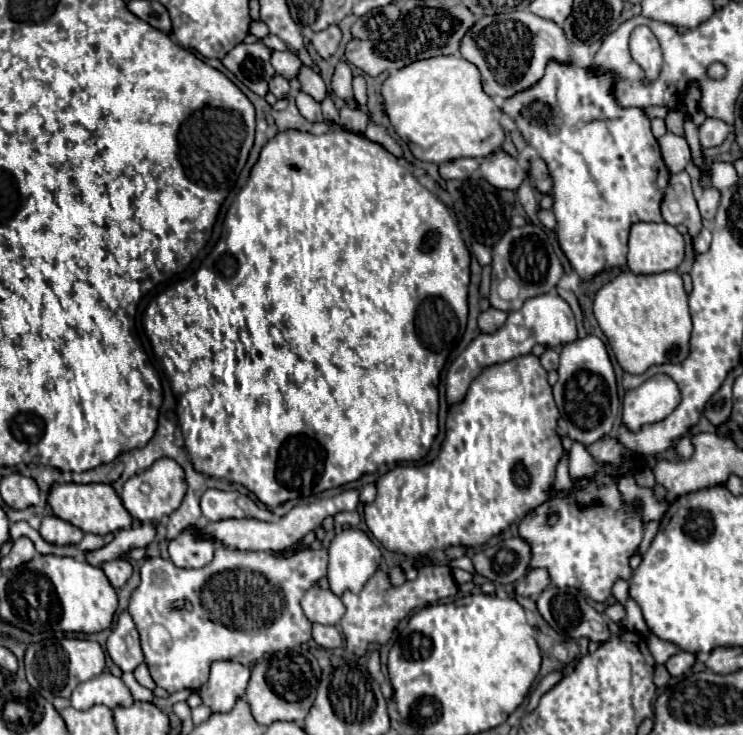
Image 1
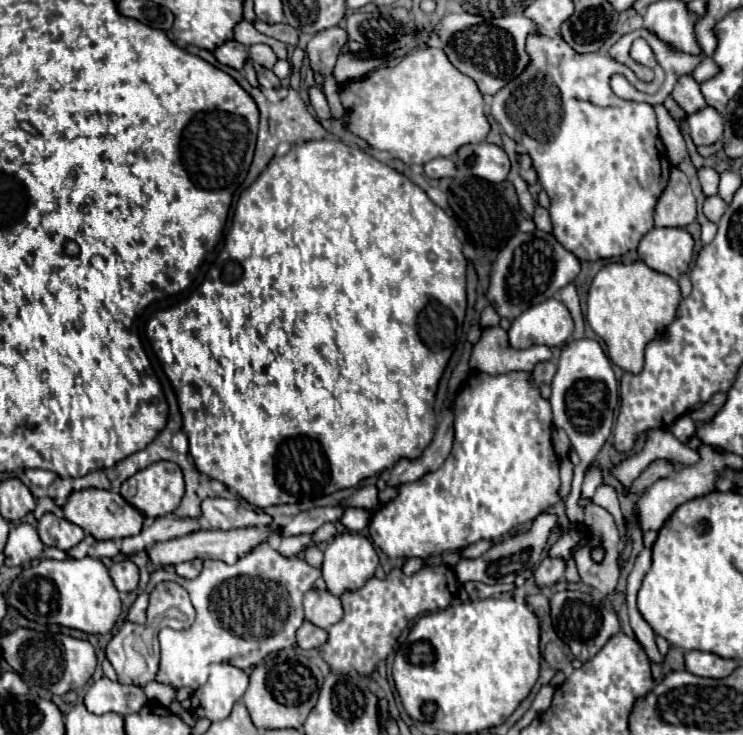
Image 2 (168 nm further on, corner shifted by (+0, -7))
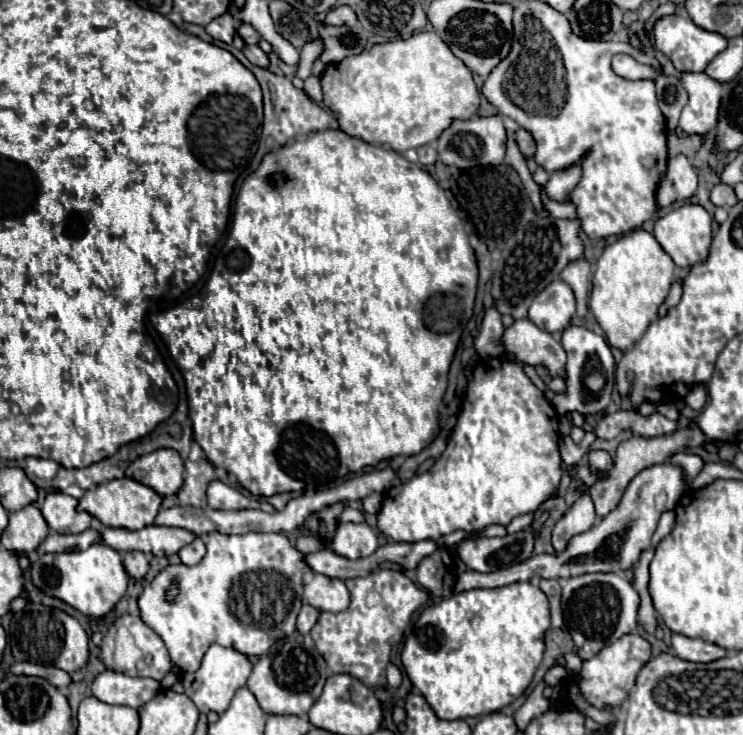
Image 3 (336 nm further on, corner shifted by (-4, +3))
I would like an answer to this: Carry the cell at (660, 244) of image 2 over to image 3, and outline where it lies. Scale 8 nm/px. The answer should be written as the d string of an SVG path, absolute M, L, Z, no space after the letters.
M685 203L677 209L671 209L663 217L659 217L655 221L653 235L659 241L659 245L671 255L675 265L681 267L681 269L687 269L687 267L693 267L701 261L709 259L709 245L711 245L711 239L713 239L711 223L713 223L713 217L709 215L709 211L705 207Z

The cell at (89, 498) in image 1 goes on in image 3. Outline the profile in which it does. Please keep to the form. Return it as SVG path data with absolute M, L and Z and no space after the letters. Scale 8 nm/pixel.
M123 477L113 479L109 483L95 485L87 489L87 493L79 499L79 511L87 511L89 515L97 517L105 527L123 527L123 529L143 529L145 525L151 525L155 521L155 515L159 513L159 507L163 503L163 497L149 489L147 485L141 485L135 479Z

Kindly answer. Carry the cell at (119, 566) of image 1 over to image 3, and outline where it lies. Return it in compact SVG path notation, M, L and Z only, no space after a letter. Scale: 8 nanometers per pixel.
M129 551L129 553L125 553L123 555L123 563L125 563L127 573L133 579L143 579L145 573L149 571L149 561L147 561L145 553L141 553L141 551Z

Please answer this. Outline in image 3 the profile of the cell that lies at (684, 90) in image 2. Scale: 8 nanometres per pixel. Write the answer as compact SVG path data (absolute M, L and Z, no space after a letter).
M667 15L655 23L653 29L653 45L671 59L677 71L705 71L705 67L717 57L721 51L727 49L727 37L721 37L719 33L705 31L697 27L689 17L679 15Z

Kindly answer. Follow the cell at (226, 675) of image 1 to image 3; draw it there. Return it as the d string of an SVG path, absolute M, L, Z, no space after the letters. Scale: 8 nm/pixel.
M211 645L201 661L201 667L193 673L181 675L181 685L185 687L185 695L195 703L195 707L201 713L215 711L221 715L229 707L235 691L245 687L249 675L251 675L251 663L243 653L221 645Z

